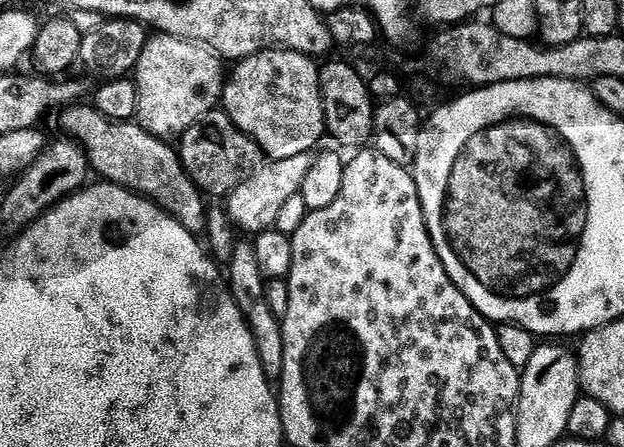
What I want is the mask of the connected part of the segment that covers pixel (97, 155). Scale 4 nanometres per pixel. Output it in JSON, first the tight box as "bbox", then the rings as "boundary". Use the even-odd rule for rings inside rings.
{"bbox":[58,104,208,236],"boundary":[[[76,104],[66,107],[58,115],[59,126],[64,130],[68,139],[74,140],[83,147],[83,151],[87,153],[87,160],[92,171],[99,173],[98,177],[104,182],[111,182],[115,186],[124,186],[126,190],[131,190],[135,194],[139,194],[143,198],[147,198],[150,202],[154,202],[169,216],[173,216],[173,220],[177,220],[177,224],[181,224],[181,228],[185,228],[190,234],[203,236],[207,233],[206,220],[208,203],[203,203],[205,199],[204,191],[200,190],[198,184],[189,176],[189,172],[183,167],[183,162],[179,159],[178,149],[170,141],[158,138],[148,133],[145,128],[139,126],[138,121],[130,122],[110,122],[105,116],[101,116],[101,112],[95,110],[94,105]]]}

